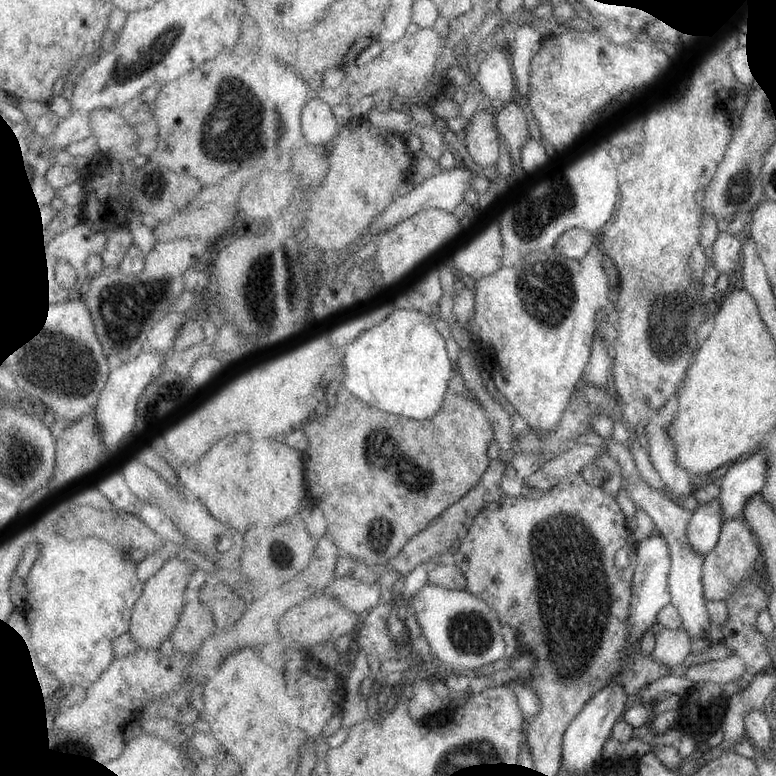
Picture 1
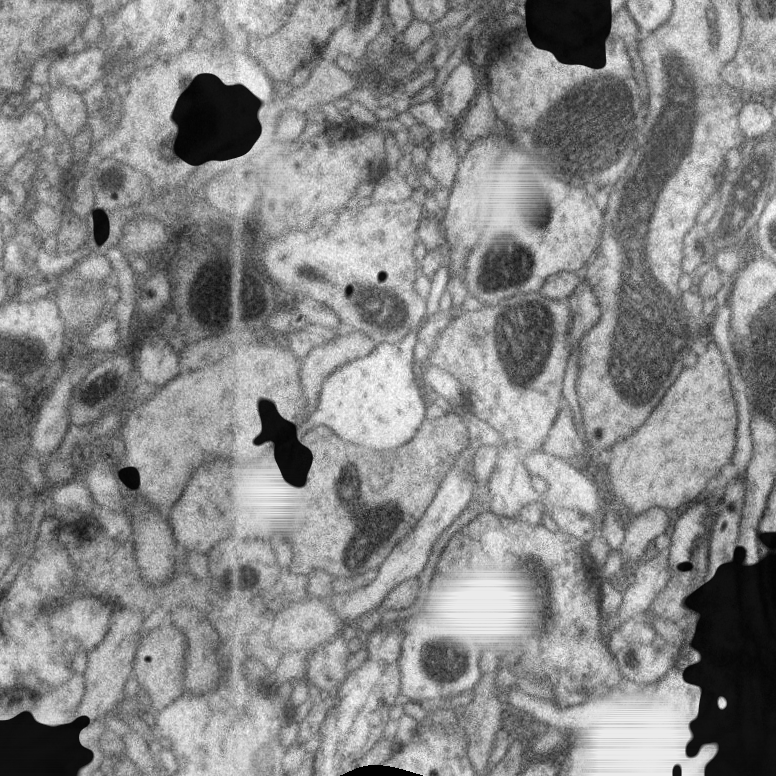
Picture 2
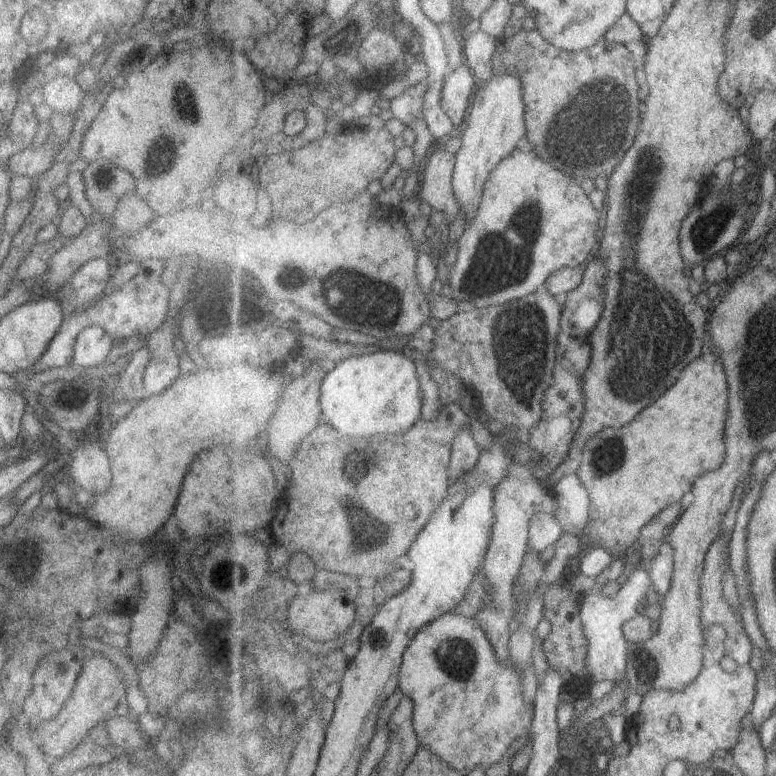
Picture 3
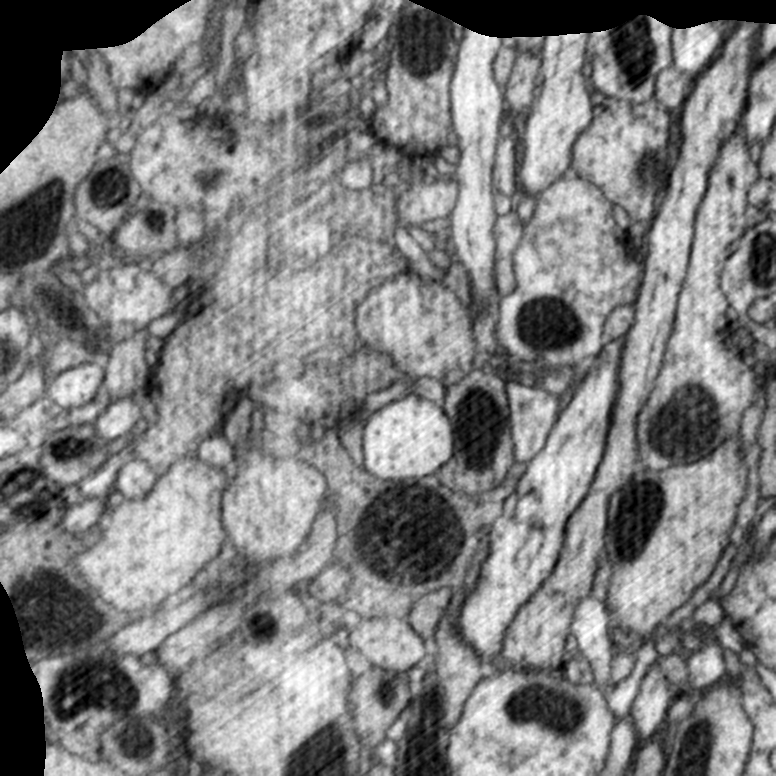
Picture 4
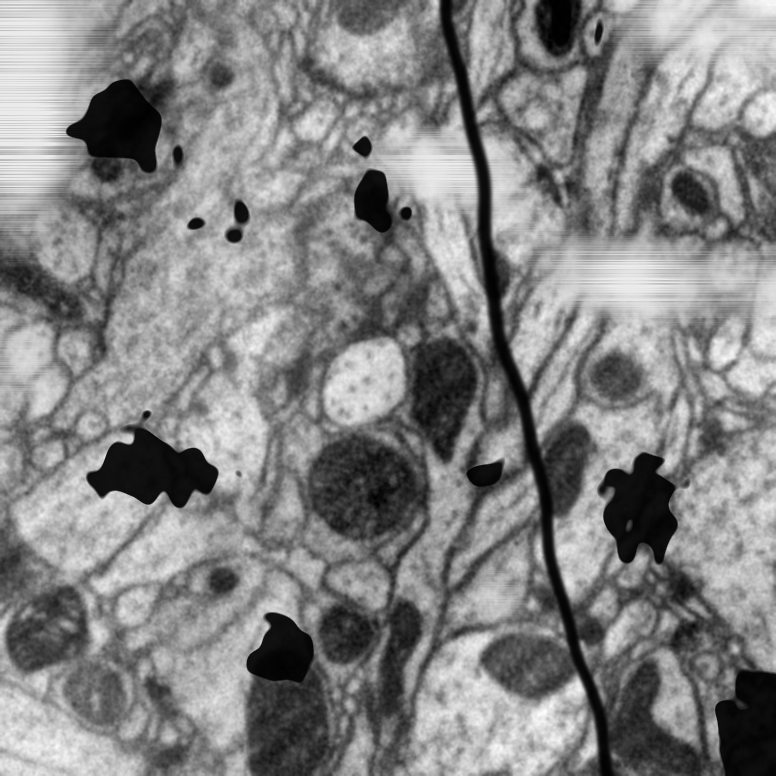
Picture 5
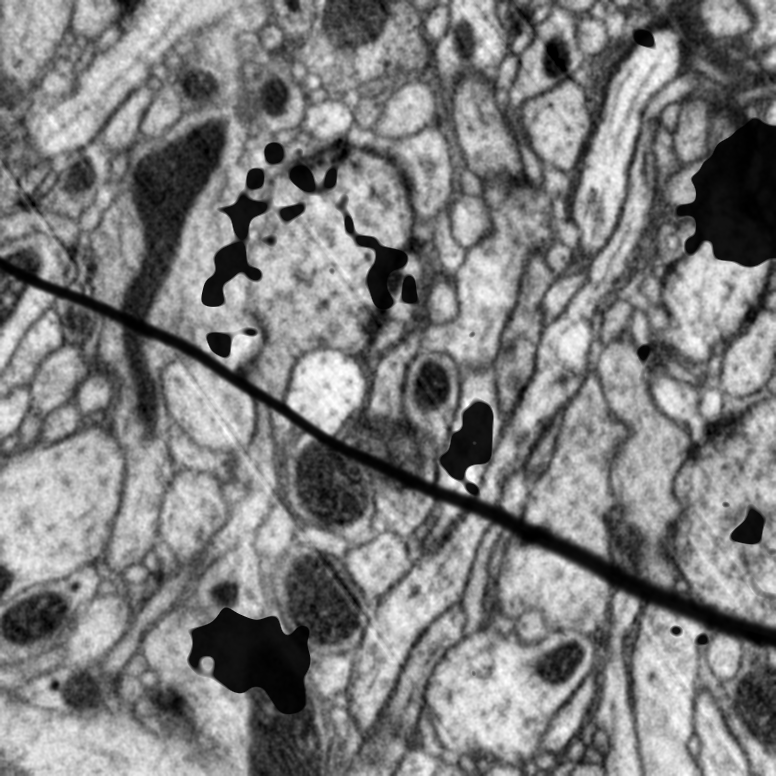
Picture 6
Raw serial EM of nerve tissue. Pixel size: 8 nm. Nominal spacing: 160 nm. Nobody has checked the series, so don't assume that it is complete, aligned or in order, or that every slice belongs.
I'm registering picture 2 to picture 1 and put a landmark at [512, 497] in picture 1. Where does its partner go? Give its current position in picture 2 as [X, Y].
[479, 523]

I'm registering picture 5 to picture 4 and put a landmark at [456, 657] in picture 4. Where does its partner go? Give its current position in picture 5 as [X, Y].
[419, 603]

